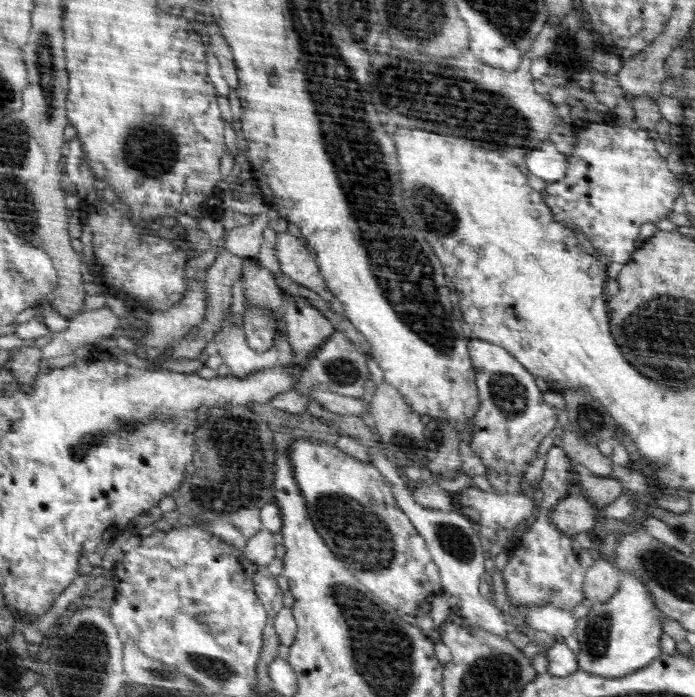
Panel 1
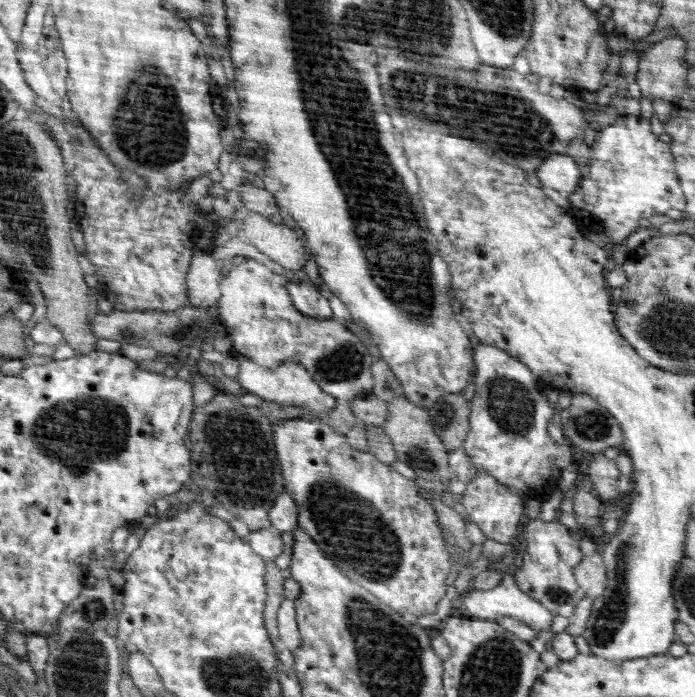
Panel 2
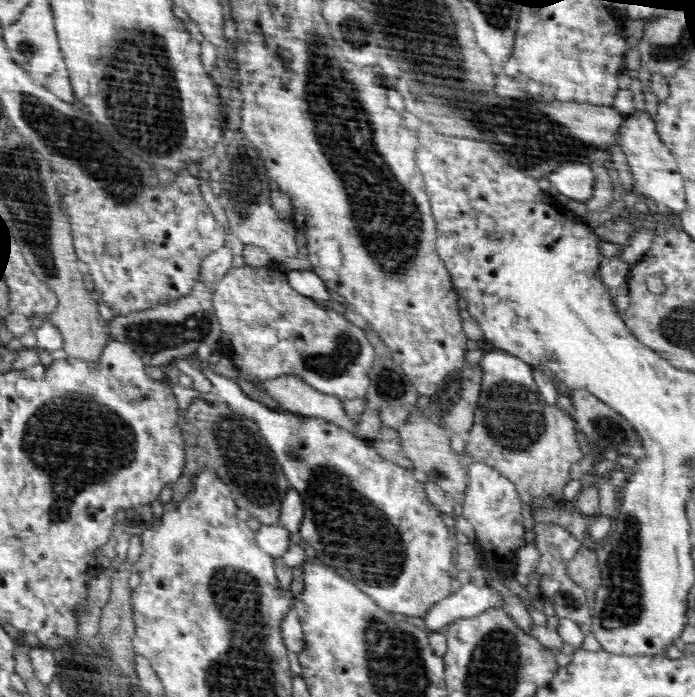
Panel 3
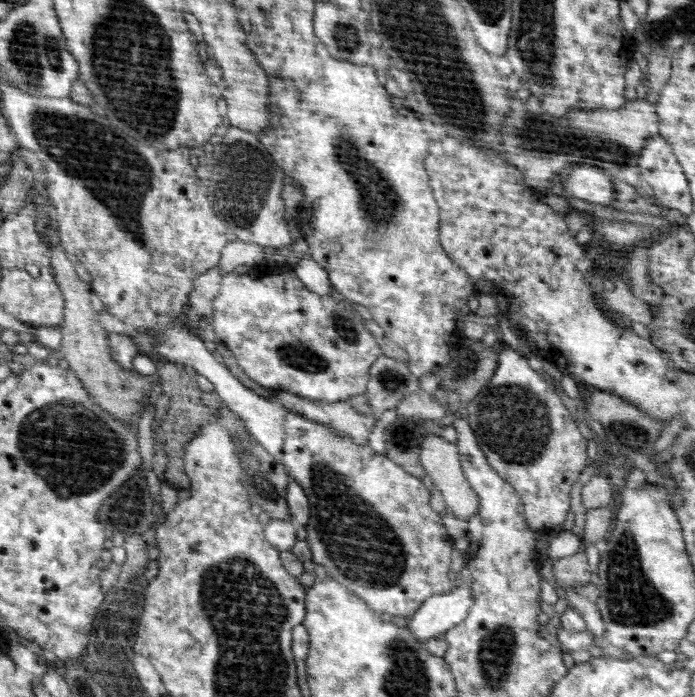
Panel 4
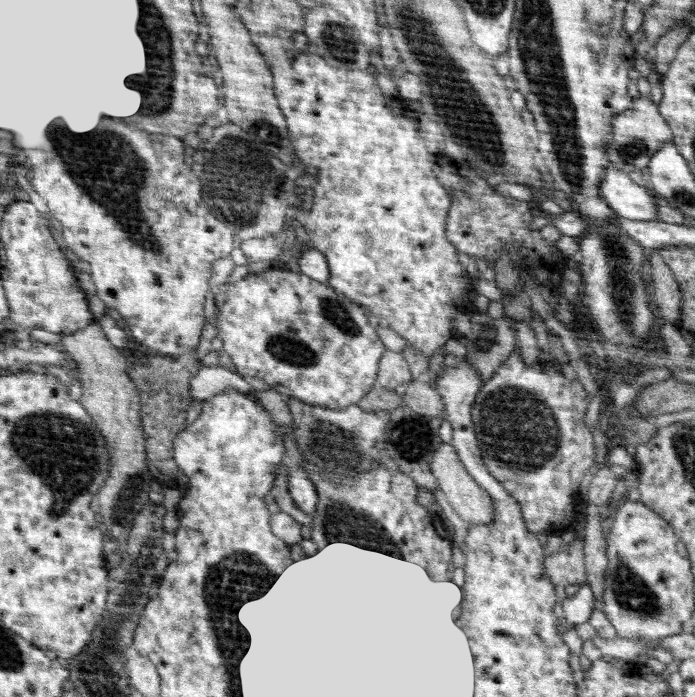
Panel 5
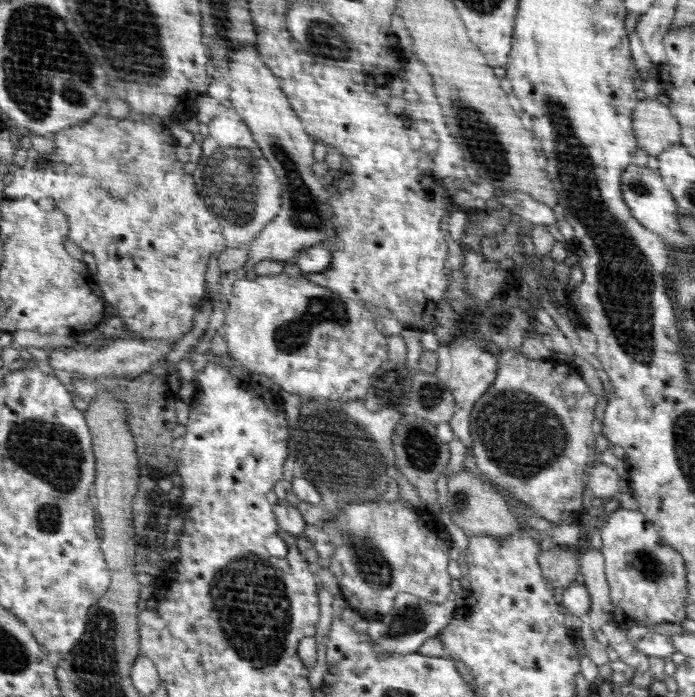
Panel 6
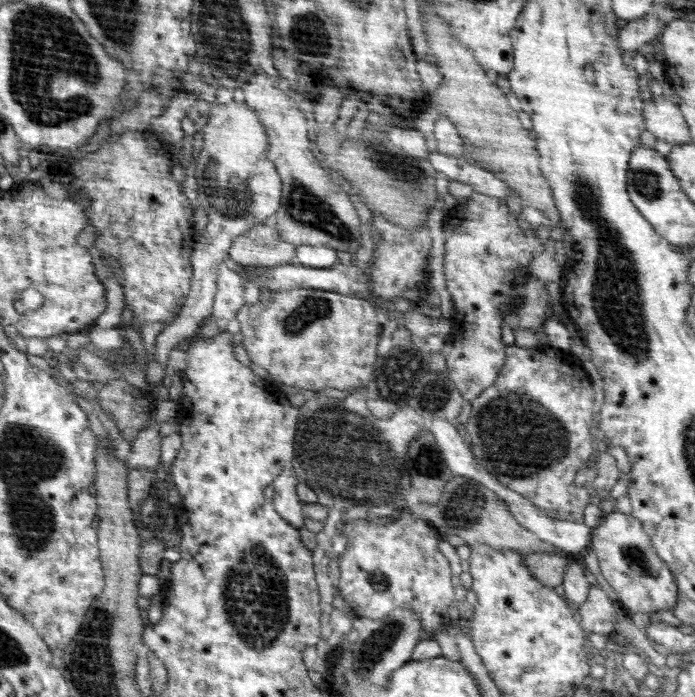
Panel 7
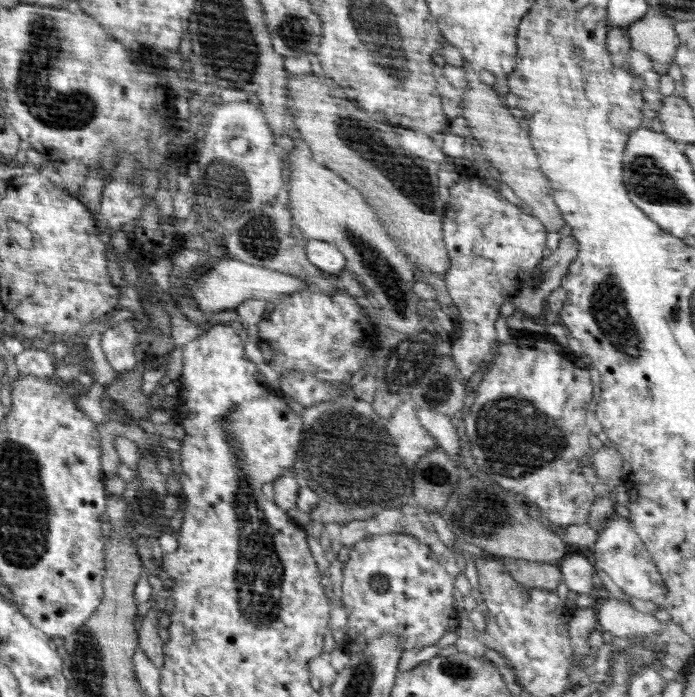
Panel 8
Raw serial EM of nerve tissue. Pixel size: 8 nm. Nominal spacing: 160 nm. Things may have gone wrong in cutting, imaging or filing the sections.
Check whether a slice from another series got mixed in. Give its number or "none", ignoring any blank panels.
none

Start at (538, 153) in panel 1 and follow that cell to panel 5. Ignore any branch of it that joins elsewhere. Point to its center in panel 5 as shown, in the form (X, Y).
(631, 202)

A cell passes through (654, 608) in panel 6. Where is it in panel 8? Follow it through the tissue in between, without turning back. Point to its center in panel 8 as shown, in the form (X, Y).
(620, 552)

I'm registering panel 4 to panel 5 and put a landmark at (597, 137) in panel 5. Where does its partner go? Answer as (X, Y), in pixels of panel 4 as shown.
(597, 137)

